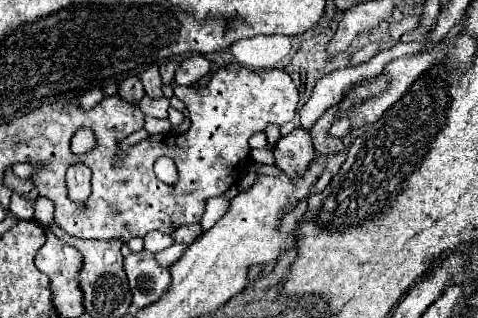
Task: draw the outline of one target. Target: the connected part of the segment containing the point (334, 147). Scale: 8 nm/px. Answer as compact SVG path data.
M334 106L326 110L326 114L312 126L310 134L312 134L312 140L314 140L314 150L320 152L320 154L338 154L344 150L344 144L340 138L332 138L328 134L328 128L332 124L332 118L334 118L336 110Z

